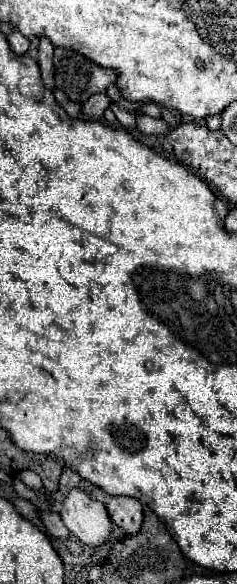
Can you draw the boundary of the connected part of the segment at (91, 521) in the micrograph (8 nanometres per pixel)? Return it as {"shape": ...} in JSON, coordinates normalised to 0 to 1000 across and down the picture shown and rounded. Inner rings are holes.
{"shape":[[[304,837],[262,861],[253,885],[287,909],[346,930],[414,937],[464,916],[464,885],[422,858],[397,858],[354,837]]]}

